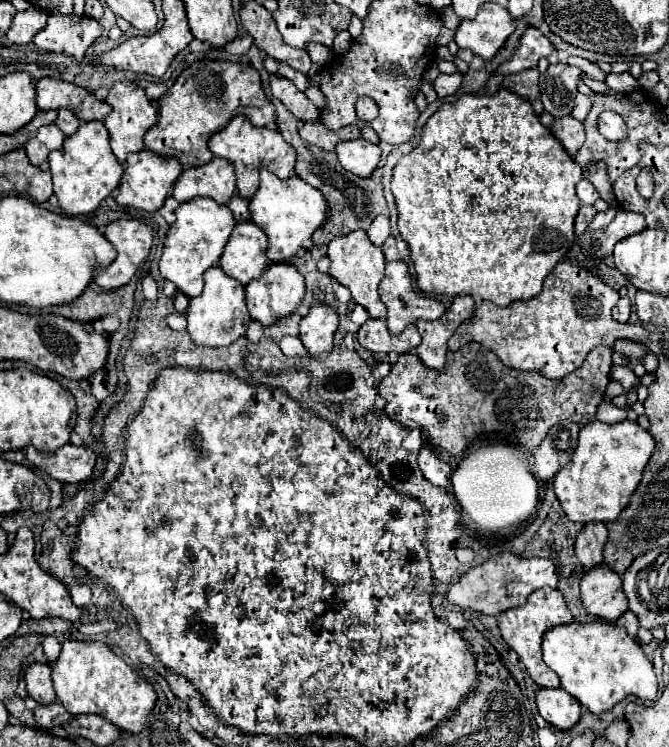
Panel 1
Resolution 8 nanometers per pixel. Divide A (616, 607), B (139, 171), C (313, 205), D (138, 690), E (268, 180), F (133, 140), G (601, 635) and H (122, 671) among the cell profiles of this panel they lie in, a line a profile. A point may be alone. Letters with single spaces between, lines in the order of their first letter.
A
B
C E
D H
F
G

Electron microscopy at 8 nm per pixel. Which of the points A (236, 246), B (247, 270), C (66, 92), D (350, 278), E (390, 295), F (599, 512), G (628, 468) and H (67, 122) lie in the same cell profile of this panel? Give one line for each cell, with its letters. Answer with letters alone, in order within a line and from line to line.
A B
C
D
E
F G
H

